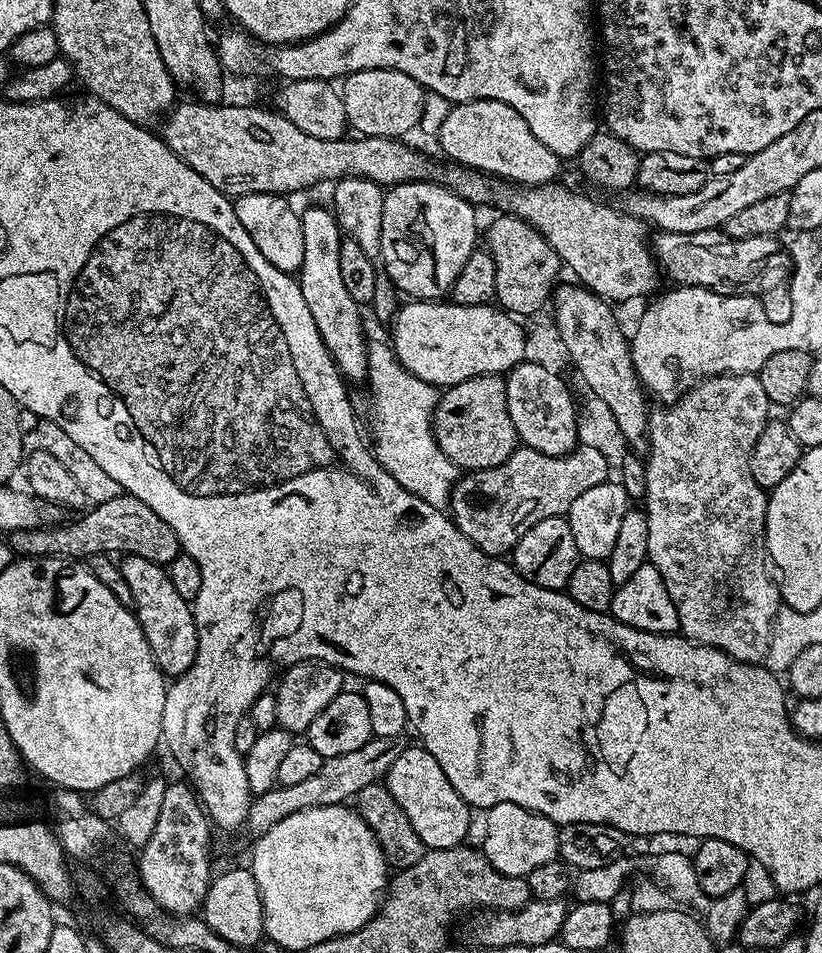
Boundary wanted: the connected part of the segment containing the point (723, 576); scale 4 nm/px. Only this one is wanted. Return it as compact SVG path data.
M730 372L726 376L709 376L703 382L697 382L680 397L679 400L660 406L648 418L647 440L651 452L645 463L646 492L642 501L643 511L648 521L648 563L652 564L658 574L666 582L666 590L670 590L670 598L674 602L674 610L678 610L680 632L694 644L705 644L725 652L742 664L760 664L767 658L770 646L772 624L782 607L780 586L768 559L768 549L764 546L766 530L766 510L768 509L768 492L758 482L754 482L754 474L750 474L750 454L754 450L754 442L758 442L758 434L767 426L770 419L770 405L766 398L766 390L762 390L759 375L750 372Z

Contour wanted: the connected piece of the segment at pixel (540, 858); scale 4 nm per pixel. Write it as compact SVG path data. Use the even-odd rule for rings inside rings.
M496 803L487 809L482 851L499 873L527 877L530 870L559 855L559 827L537 812L526 810L517 803Z

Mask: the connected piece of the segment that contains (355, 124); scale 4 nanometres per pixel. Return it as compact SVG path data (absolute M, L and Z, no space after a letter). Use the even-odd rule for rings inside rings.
M362 70L343 77L342 95L348 123L360 136L407 137L407 132L419 125L425 102L425 89L420 83L398 70Z

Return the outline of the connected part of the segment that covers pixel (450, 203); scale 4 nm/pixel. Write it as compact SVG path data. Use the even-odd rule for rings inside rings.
M421 182L418 184L394 184L391 185L384 193L384 205L382 206L382 261L383 271L386 273L397 293L406 295L405 297L412 300L431 300L440 302L451 293L454 282L458 278L458 274L462 274L462 268L466 266L466 262L470 258L470 254L477 251L476 244L476 212L477 209L471 204L467 204L462 198L458 198L458 194L454 194L450 189L444 188L441 184L431 182Z

